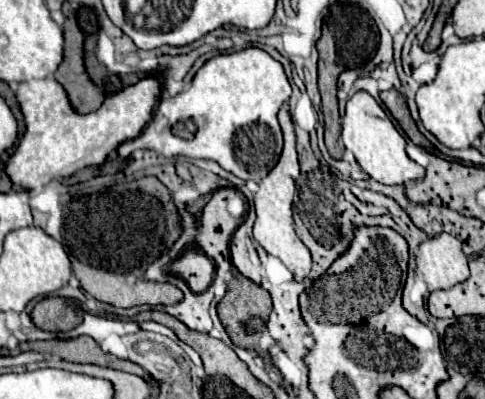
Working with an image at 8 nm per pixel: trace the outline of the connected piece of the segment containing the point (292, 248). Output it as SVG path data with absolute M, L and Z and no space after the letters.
M285 103L278 112L278 121L283 134L283 149L278 165L260 181L260 189L254 195L254 209L256 209L256 223L254 223L254 239L274 257L278 257L294 275L296 281L304 281L312 269L312 259L308 247L298 239L294 231L294 217L292 217L292 199L296 195L296 179L300 176L300 166L296 157L294 145L294 125L290 119L289 105Z

